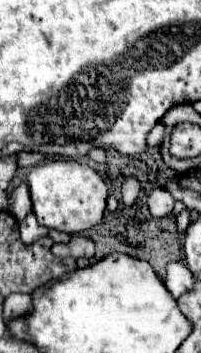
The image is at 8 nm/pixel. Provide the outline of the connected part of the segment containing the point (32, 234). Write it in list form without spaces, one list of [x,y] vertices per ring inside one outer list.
[[[32,212],[20,222],[20,236],[22,236],[22,242],[26,242],[26,244],[32,244],[34,240],[38,240],[38,238],[42,238],[46,234],[48,234],[48,228],[40,226]]]

